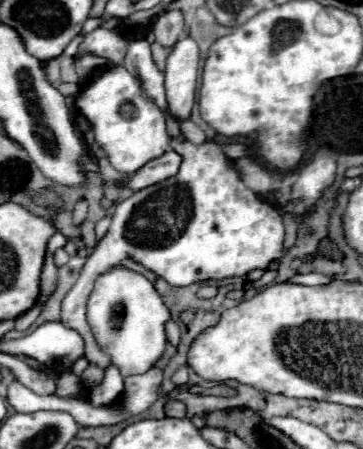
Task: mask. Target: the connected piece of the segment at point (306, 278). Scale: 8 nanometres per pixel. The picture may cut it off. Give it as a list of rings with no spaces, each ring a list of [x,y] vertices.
[[[297,274],[291,278],[291,282],[299,282],[299,284],[309,284],[309,286],[323,286],[329,282],[329,278],[325,274]]]

